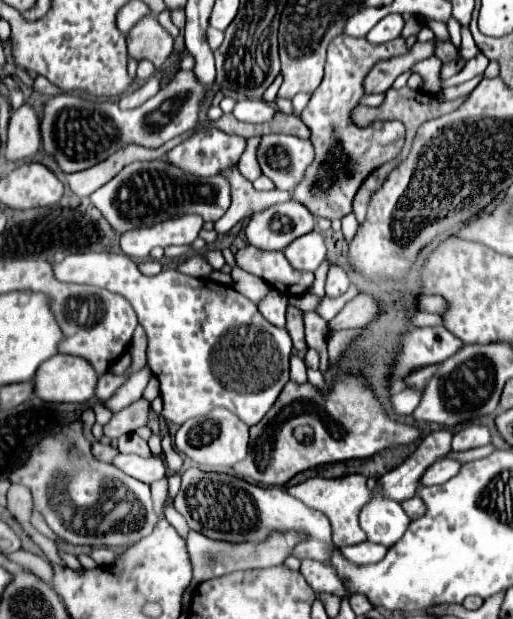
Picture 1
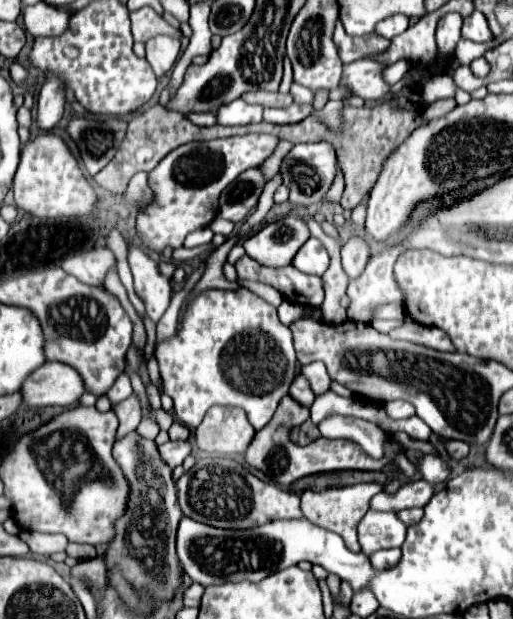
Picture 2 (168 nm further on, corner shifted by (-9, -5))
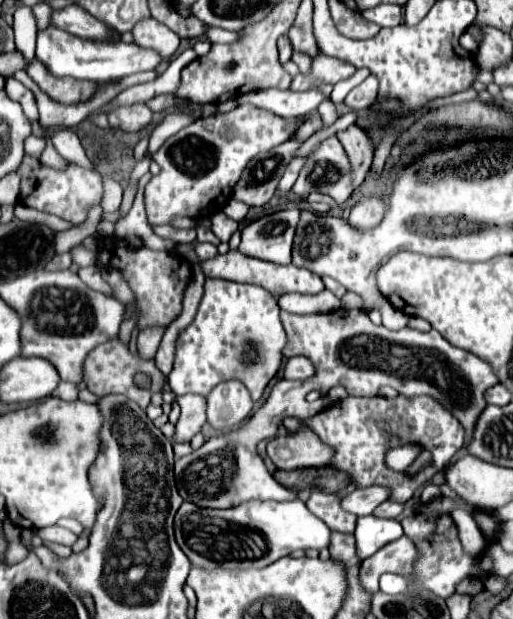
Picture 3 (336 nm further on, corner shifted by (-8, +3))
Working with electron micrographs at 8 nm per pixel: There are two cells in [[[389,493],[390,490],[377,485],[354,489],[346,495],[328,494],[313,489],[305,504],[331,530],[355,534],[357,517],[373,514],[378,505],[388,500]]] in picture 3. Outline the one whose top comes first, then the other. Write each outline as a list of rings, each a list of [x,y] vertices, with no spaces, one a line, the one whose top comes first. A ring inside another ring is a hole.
[[[374,485],[365,489],[354,489],[350,493],[340,494],[341,509],[356,517],[370,516],[383,501],[388,500],[390,490]]]
[[[318,489],[310,492],[310,498],[305,503],[312,514],[321,519],[326,526],[339,533],[355,534],[357,517],[341,509],[339,494],[328,494]]]

